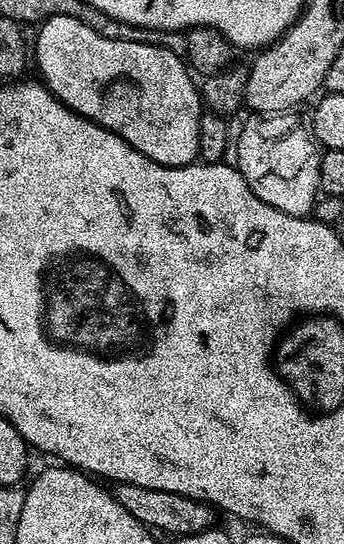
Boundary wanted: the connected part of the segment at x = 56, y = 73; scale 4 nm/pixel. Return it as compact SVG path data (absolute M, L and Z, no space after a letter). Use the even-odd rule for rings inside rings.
M49 17L38 25L37 30L35 44L33 40L33 60L39 63L38 75L42 83L60 102L77 114L97 122L102 128L115 132L153 162L170 168L196 163L199 156L201 92L184 57L161 45L102 37L93 30L93 26L87 26L76 17Z

